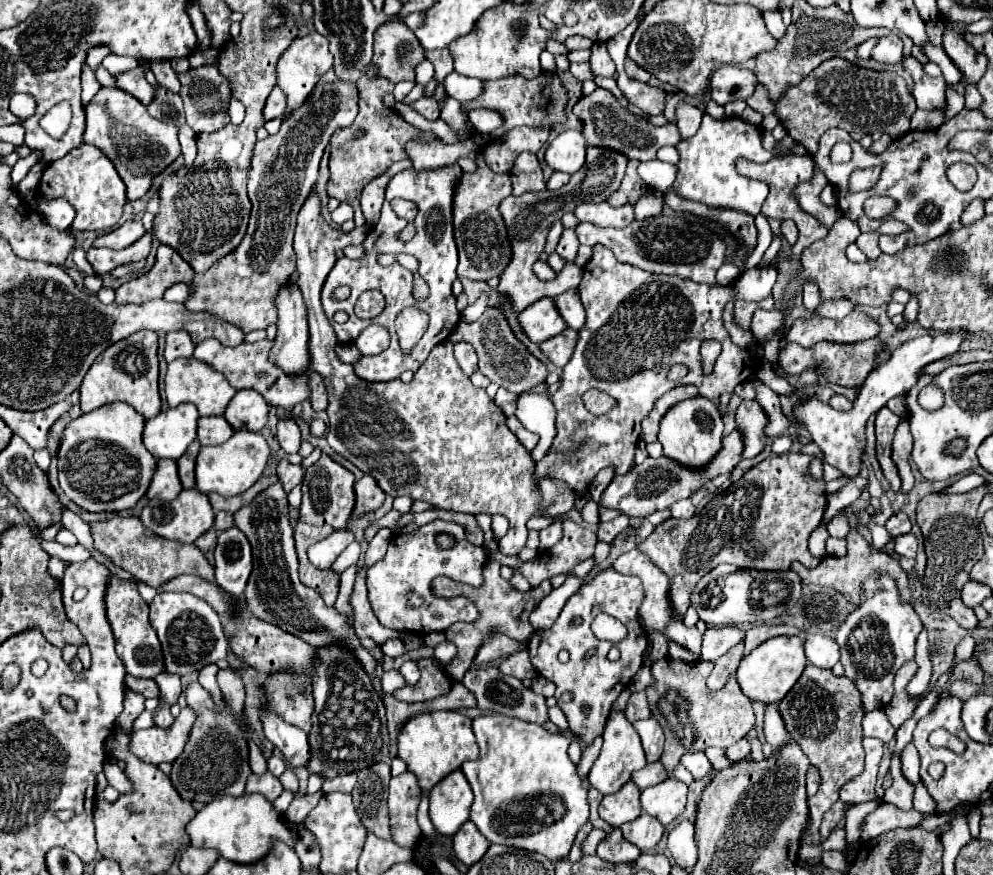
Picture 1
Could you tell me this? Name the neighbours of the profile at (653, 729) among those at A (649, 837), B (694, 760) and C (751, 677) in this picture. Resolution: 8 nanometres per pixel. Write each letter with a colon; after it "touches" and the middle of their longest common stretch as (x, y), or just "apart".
A: apart
B: apart
C: apart

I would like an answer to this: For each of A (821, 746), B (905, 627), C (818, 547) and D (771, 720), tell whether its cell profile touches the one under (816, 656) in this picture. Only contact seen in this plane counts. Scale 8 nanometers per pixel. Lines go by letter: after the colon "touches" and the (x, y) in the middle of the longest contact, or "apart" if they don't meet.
A: touches (818, 666)
B: touches (838, 648)
C: apart
D: apart

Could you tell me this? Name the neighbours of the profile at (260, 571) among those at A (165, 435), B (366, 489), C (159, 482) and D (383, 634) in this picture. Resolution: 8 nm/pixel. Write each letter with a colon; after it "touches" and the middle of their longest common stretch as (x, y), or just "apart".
A: apart
B: apart
C: apart
D: touches (355, 633)

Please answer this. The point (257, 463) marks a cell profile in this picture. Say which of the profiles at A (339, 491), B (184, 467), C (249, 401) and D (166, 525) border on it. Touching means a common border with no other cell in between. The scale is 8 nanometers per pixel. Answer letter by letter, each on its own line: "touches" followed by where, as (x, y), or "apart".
A: apart
B: touches (194, 466)
C: touches (247, 430)
D: touches (200, 492)

